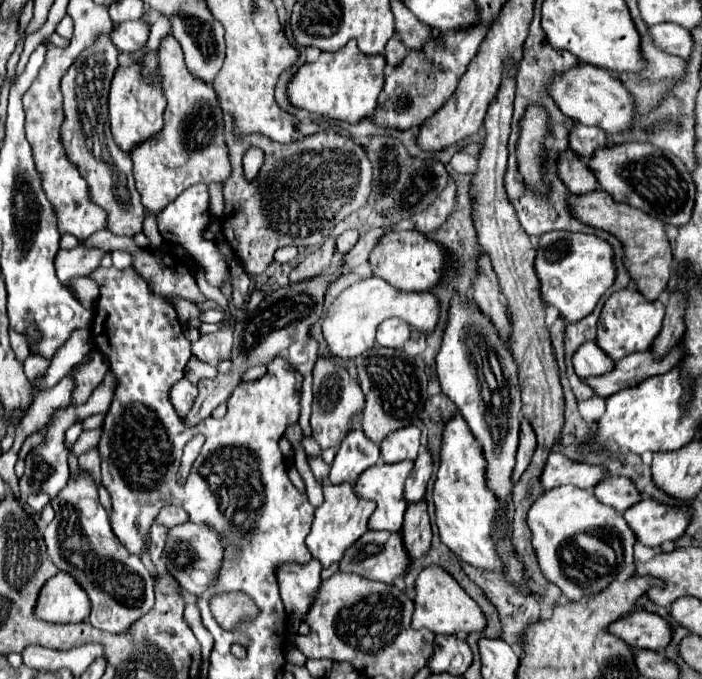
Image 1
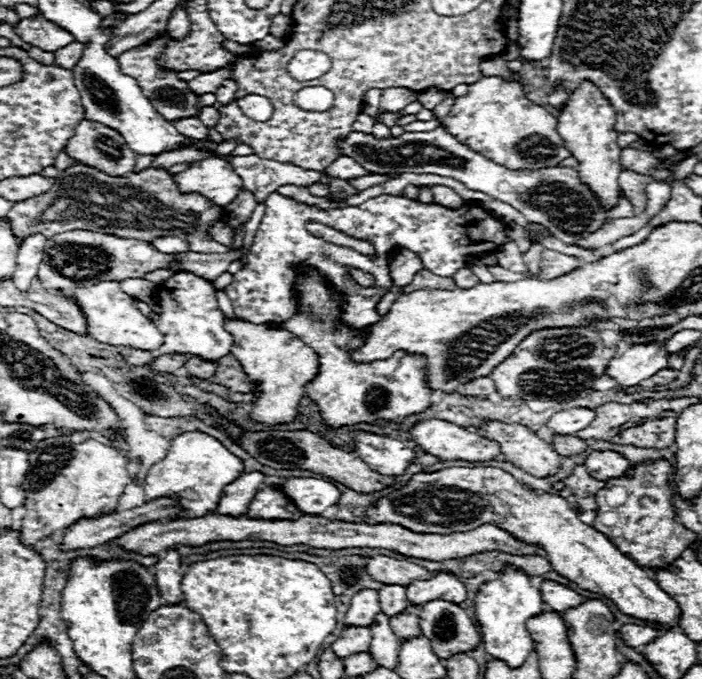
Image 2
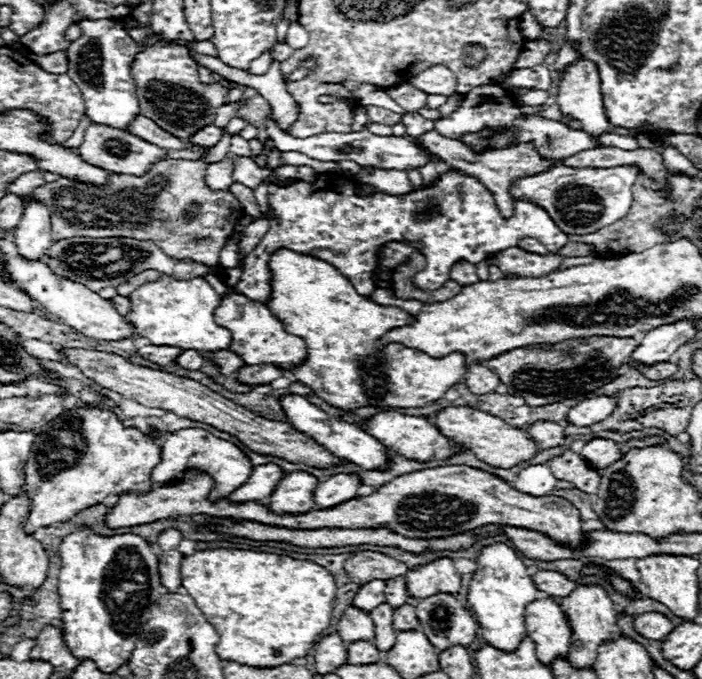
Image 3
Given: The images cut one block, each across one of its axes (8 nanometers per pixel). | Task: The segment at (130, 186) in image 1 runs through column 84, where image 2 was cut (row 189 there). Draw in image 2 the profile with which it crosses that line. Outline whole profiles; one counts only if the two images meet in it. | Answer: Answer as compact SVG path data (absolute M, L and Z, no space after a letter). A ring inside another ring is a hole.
M74 164L60 172L50 192L30 200L16 202L8 212L16 238L44 234L46 238L74 228L94 228L94 232L114 232L114 236L138 236L138 240L154 240L162 236L178 236L190 244L190 252L222 254L230 246L222 246L208 236L208 228L216 220L226 220L226 210L210 204L202 194L182 194L174 182L174 174L164 168L144 168L130 176L106 176L96 168ZM60 204L60 220L46 220L44 212Z

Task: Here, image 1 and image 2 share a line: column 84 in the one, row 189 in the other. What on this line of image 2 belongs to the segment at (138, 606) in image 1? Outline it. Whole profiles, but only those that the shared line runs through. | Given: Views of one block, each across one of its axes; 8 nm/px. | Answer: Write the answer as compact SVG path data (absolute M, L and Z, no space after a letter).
M438 126L434 132L404 132L398 138L386 140L378 140L374 134L366 132L350 132L350 136L340 142L340 150L342 156L350 156L372 174L416 172L454 178L470 190L484 192L500 202L510 204L512 208L522 212L528 222L546 226L558 240L566 244L574 244L578 238L586 238L588 234L600 230L608 220L634 216L632 204L624 194L620 194L612 210L606 210L600 204L598 196L578 180L576 168L554 166L540 170L508 170L460 144L450 134L446 134L442 126Z

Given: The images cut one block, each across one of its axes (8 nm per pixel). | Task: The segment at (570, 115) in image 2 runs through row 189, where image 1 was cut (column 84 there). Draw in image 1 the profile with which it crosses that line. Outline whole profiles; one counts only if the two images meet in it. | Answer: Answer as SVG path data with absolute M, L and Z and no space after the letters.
M58 572L42 586L34 612L48 622L82 622L90 614L90 600L72 574Z

